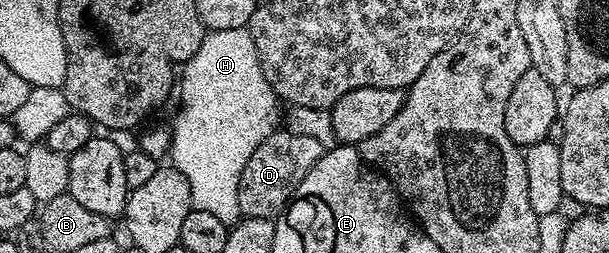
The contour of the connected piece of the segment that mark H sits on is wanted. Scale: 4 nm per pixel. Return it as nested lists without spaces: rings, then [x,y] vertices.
[[[249,28],[207,32],[200,51],[196,51],[196,55],[192,55],[192,59],[181,70],[180,84],[183,99],[176,110],[174,118],[178,118],[170,134],[169,160],[174,160],[171,161],[173,168],[178,169],[184,179],[188,179],[191,206],[208,211],[227,227],[233,227],[242,217],[240,175],[244,171],[244,163],[248,163],[248,159],[252,159],[252,151],[256,151],[256,147],[260,147],[260,143],[264,143],[264,139],[268,139],[268,135],[279,128],[280,98],[274,94],[273,87],[264,75],[264,67]]]

